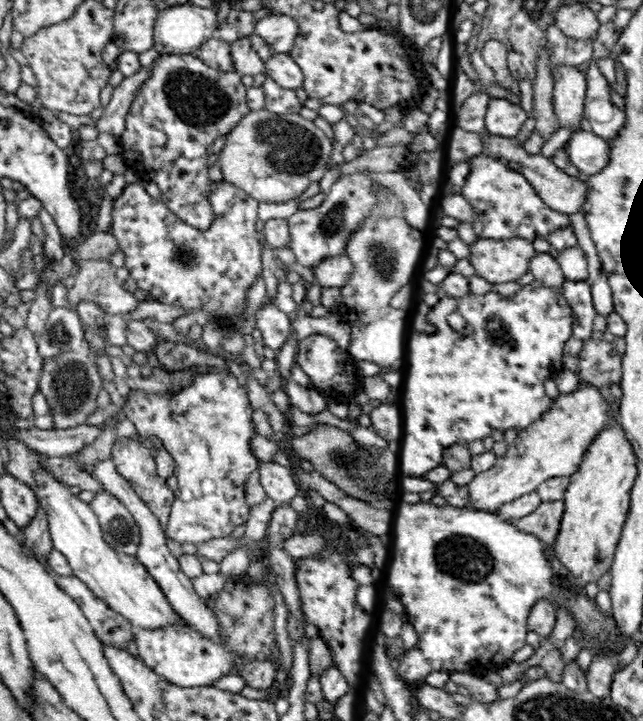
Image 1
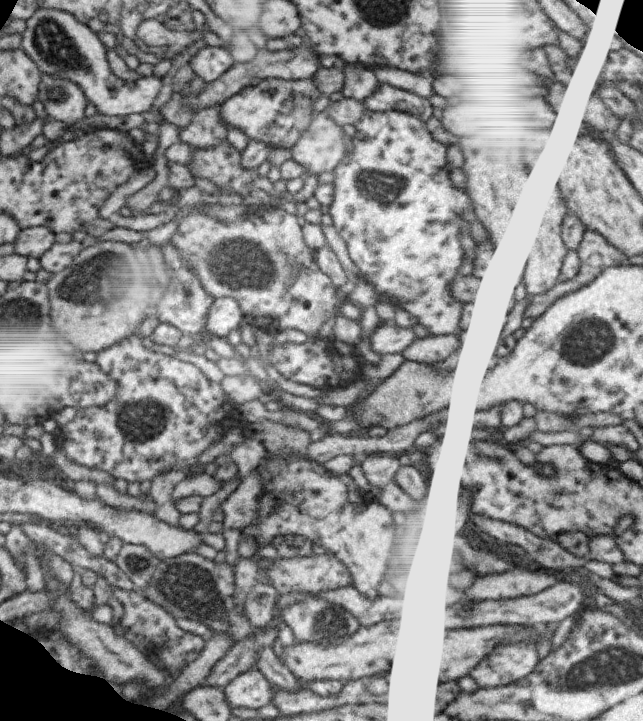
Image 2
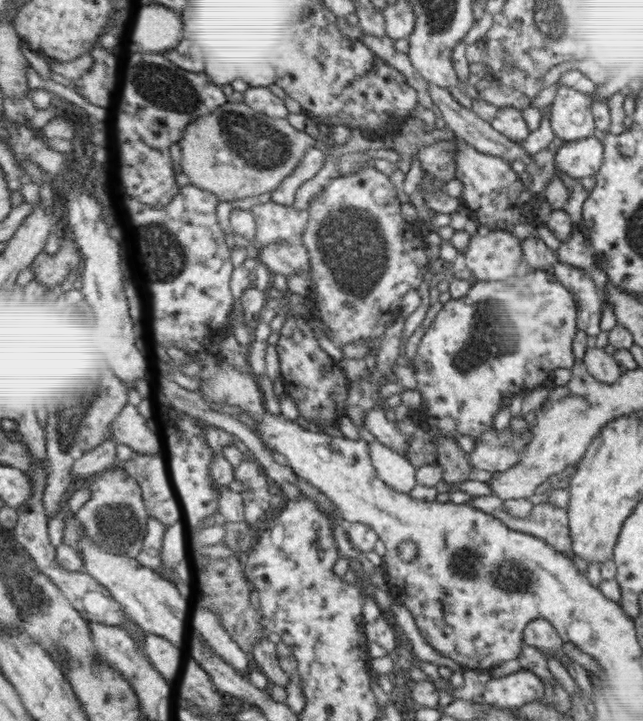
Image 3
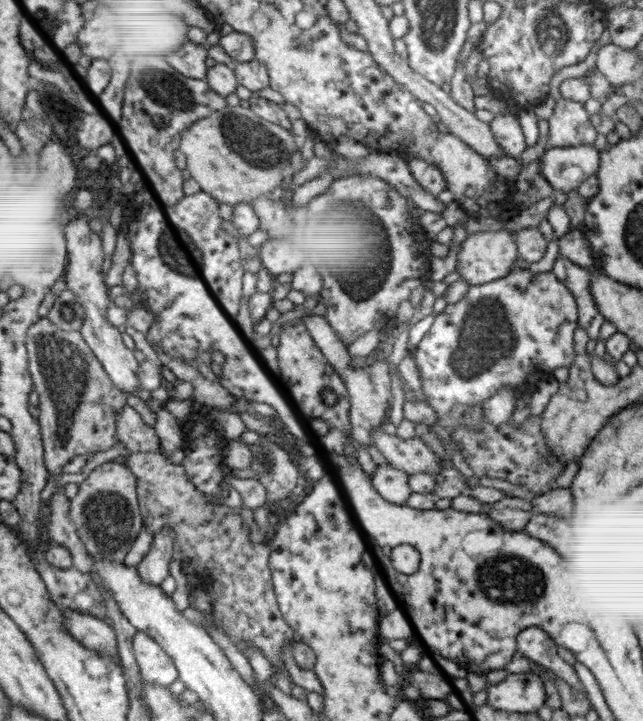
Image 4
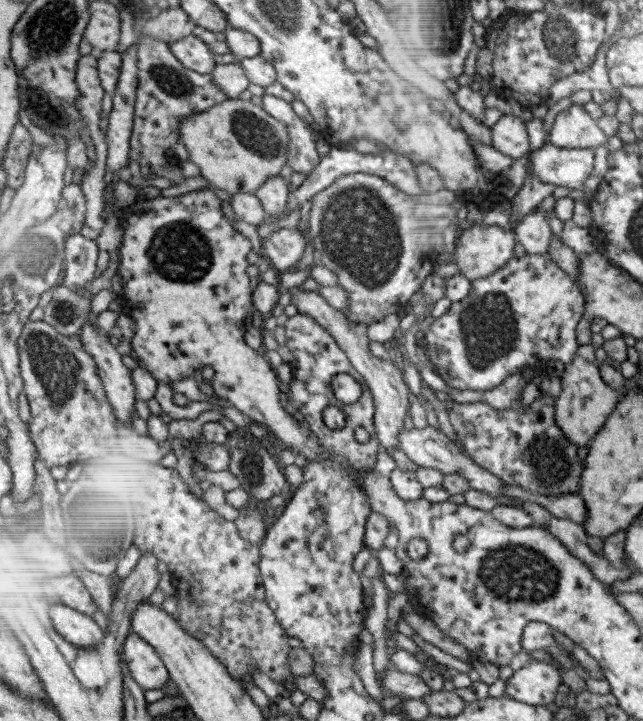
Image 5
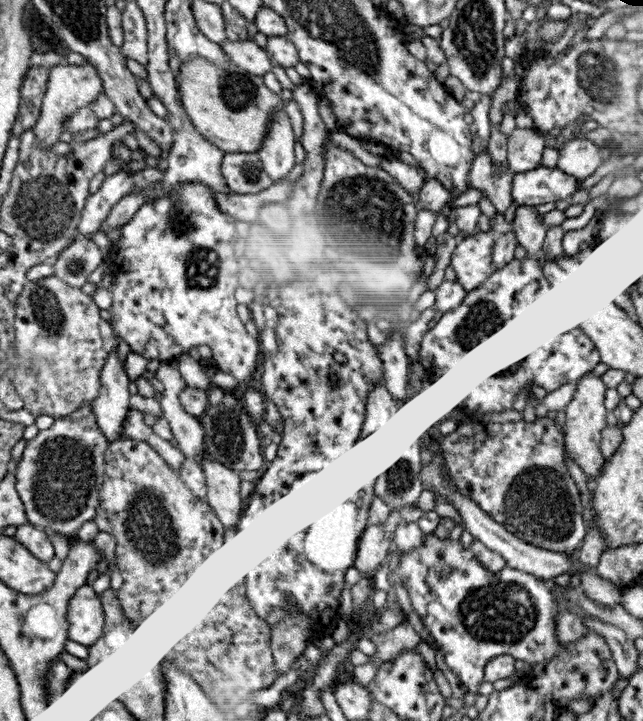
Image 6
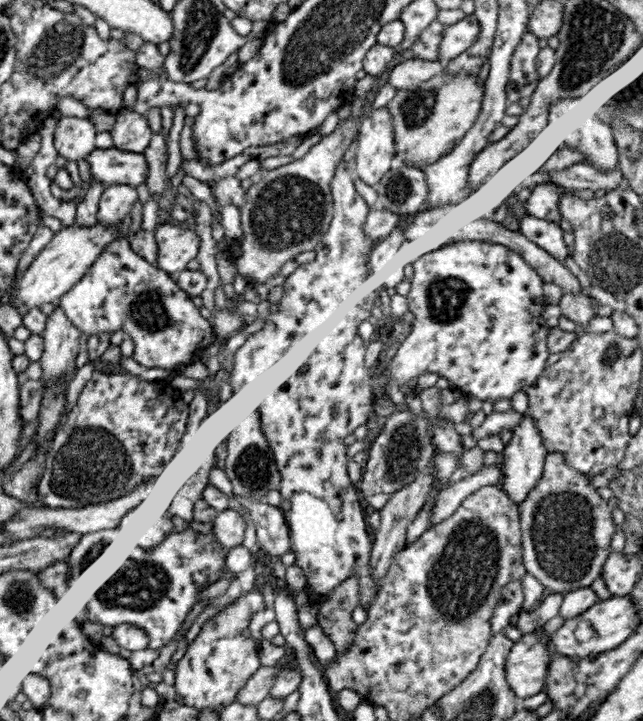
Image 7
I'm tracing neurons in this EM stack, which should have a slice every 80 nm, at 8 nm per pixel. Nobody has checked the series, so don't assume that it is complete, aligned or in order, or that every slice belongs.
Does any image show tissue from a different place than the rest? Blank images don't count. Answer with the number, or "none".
none

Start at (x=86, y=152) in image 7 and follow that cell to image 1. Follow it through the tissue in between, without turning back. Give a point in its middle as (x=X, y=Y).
(x=569, y=88)

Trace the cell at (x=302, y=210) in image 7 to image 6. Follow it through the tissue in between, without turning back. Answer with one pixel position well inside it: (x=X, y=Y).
(x=367, y=218)

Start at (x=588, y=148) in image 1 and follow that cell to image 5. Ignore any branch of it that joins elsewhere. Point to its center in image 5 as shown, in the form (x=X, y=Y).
(x=561, y=167)

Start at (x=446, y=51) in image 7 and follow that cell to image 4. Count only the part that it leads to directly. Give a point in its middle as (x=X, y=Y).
(x=189, y=59)

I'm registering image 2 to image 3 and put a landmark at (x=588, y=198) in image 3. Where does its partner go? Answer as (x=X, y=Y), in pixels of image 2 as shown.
(x=315, y=41)

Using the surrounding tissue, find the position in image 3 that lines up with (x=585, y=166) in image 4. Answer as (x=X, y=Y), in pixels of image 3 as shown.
(x=585, y=163)

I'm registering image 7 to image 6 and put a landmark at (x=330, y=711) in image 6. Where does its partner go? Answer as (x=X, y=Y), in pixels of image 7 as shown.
(x=294, y=698)

